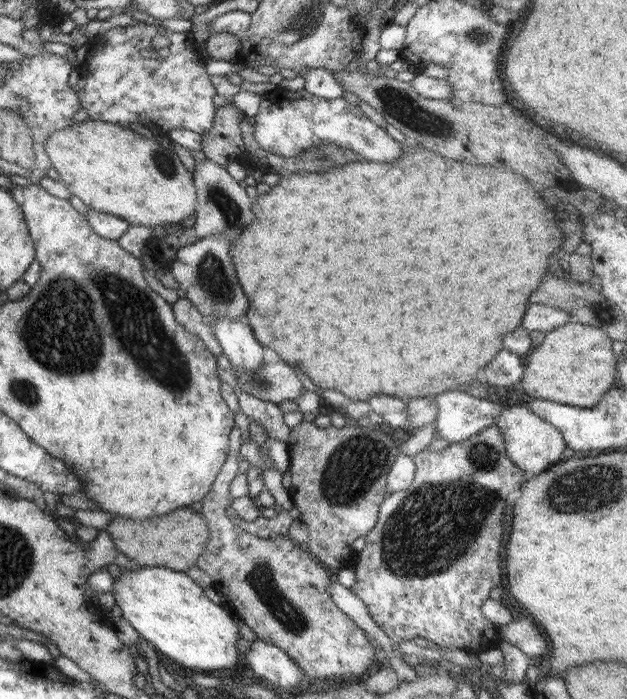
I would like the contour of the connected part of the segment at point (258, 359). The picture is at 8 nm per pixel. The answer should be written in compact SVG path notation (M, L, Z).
M222 317L213 322L215 337L221 344L223 353L231 362L234 371L255 371L260 363L264 363L264 347L258 341L252 329L244 325L241 319Z

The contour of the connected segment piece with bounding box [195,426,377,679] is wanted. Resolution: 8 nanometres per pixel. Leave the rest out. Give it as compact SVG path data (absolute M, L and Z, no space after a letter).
M236 426L229 434L229 456L223 464L211 491L200 501L202 504L202 516L206 519L210 538L208 546L196 561L196 566L202 569L212 579L212 586L218 592L222 592L224 604L244 624L247 624L257 638L267 644L272 644L284 650L292 656L296 667L304 671L306 678L329 679L334 676L356 676L363 678L368 674L368 668L377 662L370 641L358 625L341 609L338 609L330 598L327 586L336 581L335 573L314 559L304 546L296 545L296 541L290 536L275 536L272 539L258 537L255 533L242 530L225 513L234 500L229 495L228 488L238 470L236 453L241 445L241 434Z

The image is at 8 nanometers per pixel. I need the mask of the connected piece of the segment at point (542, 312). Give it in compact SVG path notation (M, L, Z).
M530 303L526 314L524 314L521 325L530 333L532 330L537 330L542 333L550 332L552 329L564 326L568 322L573 322L575 319L558 308L550 306L542 306L542 304Z

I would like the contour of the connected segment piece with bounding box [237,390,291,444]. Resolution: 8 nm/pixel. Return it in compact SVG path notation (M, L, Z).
M239 390L237 391L237 398L242 412L246 414L250 421L263 426L268 437L286 444L289 442L291 428L285 423L283 417L285 407L260 400L256 396Z

